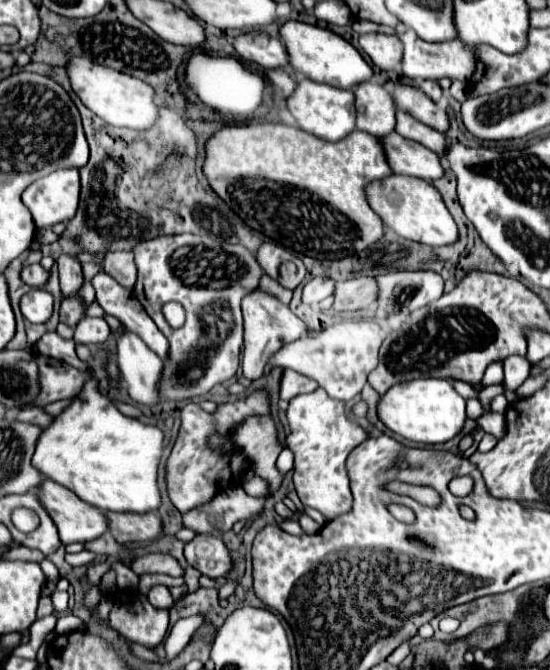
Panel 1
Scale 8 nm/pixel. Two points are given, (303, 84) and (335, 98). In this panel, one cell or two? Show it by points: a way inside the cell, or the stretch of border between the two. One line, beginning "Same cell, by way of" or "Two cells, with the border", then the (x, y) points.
Same cell, by way of (321, 90)

